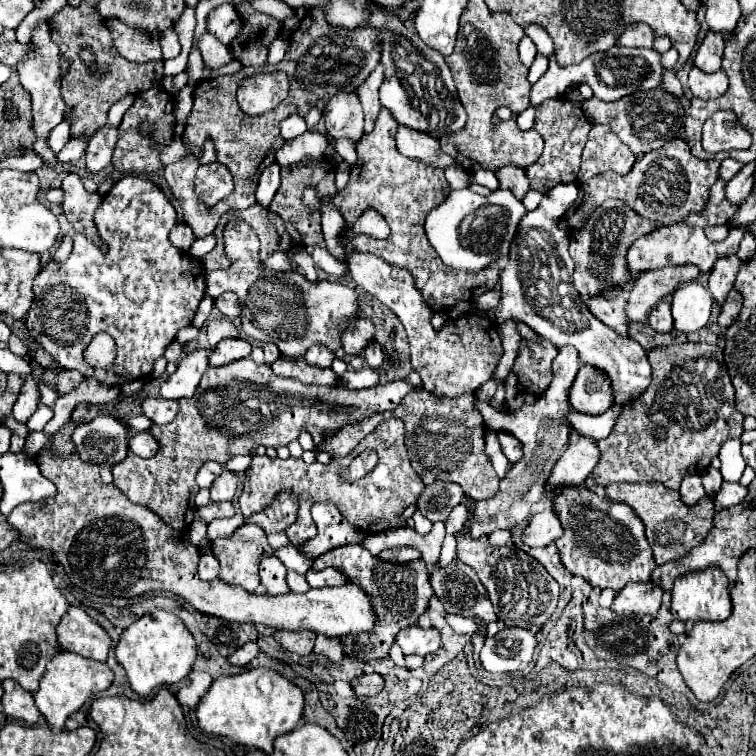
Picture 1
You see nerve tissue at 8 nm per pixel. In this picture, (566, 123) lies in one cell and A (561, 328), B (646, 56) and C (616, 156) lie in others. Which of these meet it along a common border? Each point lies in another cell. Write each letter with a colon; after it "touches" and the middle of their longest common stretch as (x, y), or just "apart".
A: touches (558, 184)
B: touches (550, 98)
C: touches (581, 151)

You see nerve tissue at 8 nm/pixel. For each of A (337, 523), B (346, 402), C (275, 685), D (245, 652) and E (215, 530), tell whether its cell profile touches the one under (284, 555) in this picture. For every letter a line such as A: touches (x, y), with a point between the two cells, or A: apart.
A: touches (305, 555)
B: apart
C: apart
D: apart
E: apart

